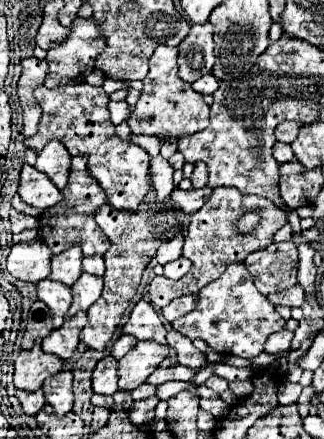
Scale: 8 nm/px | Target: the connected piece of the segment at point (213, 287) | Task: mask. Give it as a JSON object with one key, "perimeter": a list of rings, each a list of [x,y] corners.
{"perimeter":[[[233,263],[219,279],[199,291],[199,301],[195,309],[175,319],[171,325],[175,331],[183,333],[189,339],[203,339],[207,345],[223,355],[253,359],[263,353],[265,339],[271,333],[283,329],[285,319],[275,311],[267,297],[257,291],[257,287],[253,285],[253,277],[245,269],[245,265]]]}

